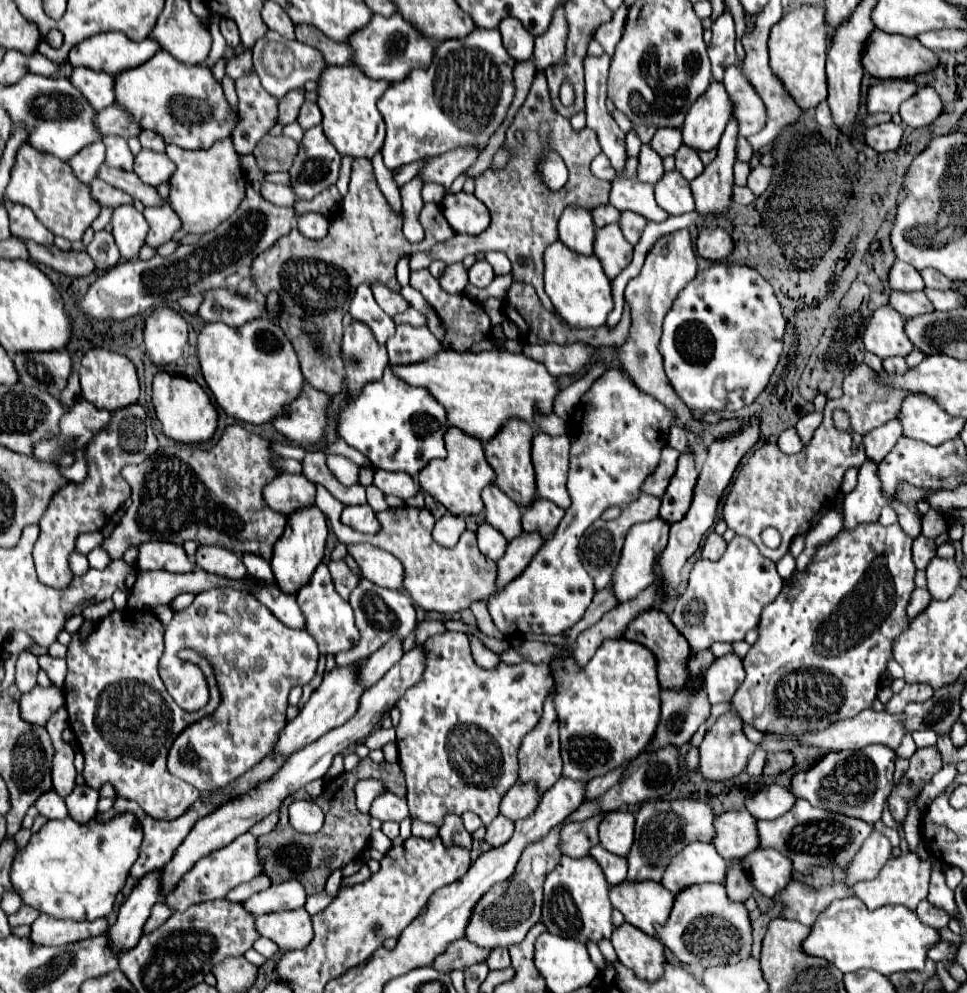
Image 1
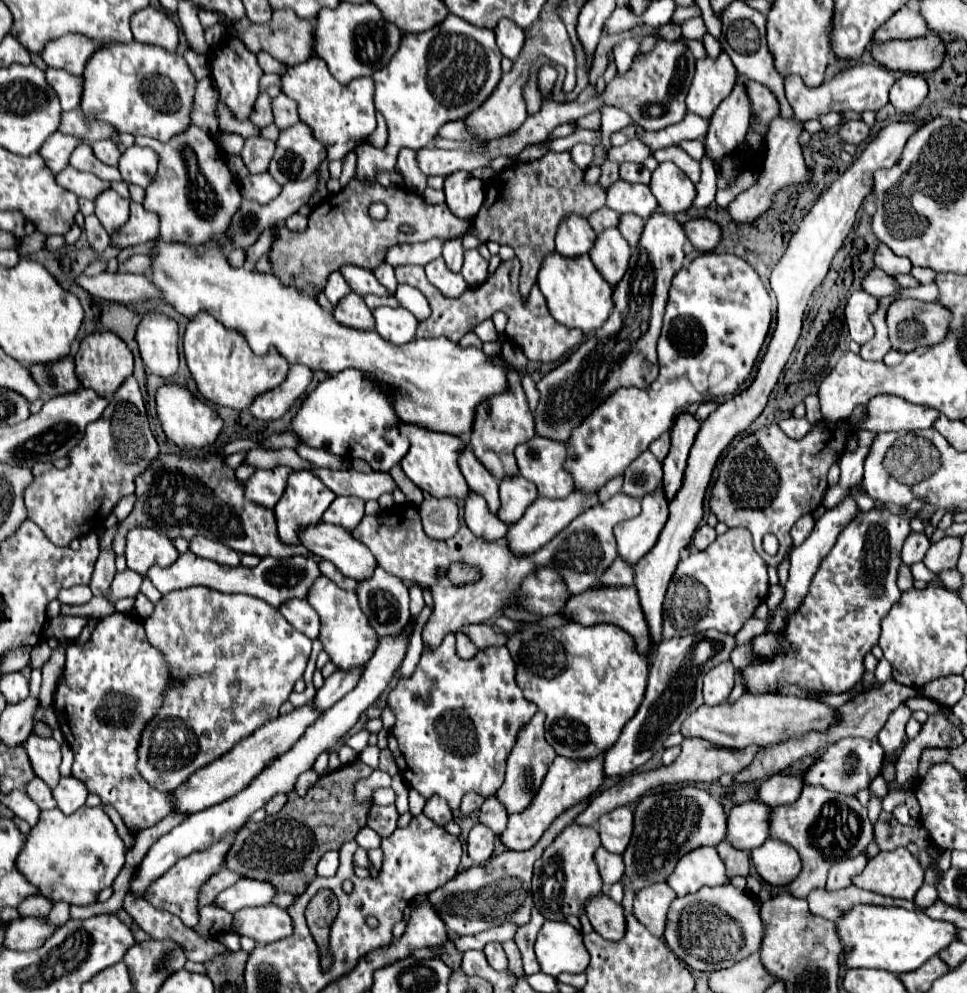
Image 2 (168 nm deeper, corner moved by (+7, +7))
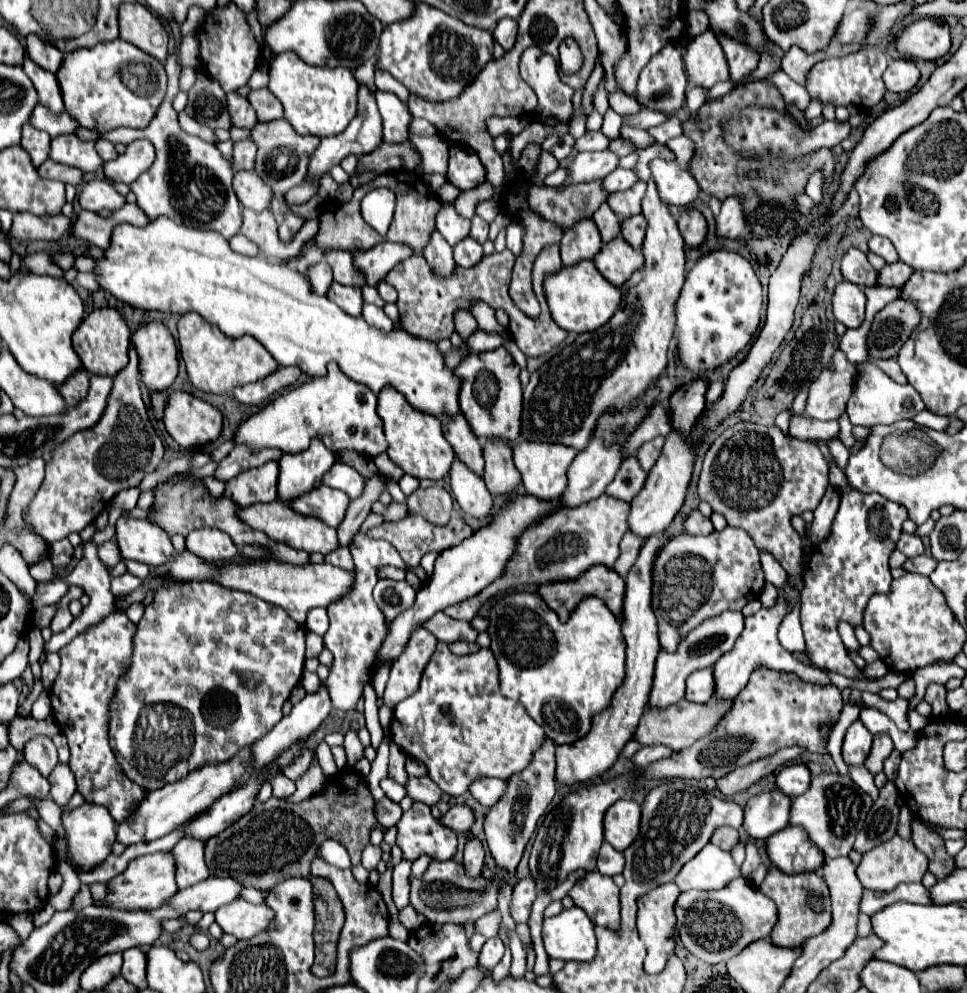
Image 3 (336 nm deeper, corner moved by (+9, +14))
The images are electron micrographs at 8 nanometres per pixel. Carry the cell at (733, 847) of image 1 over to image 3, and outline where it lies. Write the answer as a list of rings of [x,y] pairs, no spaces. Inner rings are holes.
[[[778,788],[752,796],[744,808],[744,830],[748,836],[766,840],[774,832],[784,830],[790,820],[790,802],[792,798]]]

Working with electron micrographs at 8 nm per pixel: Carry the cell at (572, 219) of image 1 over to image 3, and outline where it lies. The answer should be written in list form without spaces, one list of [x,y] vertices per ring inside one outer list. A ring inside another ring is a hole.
[[[584,218],[576,222],[574,228],[566,230],[560,240],[560,248],[562,248],[564,266],[574,266],[582,260],[594,260],[596,252],[600,252],[602,248],[600,232],[594,220]]]

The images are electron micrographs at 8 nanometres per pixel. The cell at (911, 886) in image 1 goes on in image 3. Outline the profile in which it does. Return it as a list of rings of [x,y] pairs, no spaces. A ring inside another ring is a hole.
[[[894,836],[892,840],[872,848],[870,852],[864,854],[860,866],[858,866],[858,878],[864,884],[864,888],[874,890],[874,892],[890,892],[898,884],[904,882],[920,882],[924,872],[928,870],[928,858],[924,852],[920,852],[912,840],[904,840],[900,836]]]

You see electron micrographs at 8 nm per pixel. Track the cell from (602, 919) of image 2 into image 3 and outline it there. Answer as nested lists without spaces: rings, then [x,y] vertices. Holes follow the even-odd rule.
[[[588,872],[580,878],[568,896],[580,906],[594,924],[606,926],[610,930],[620,928],[620,898],[618,886],[612,878],[600,872]]]

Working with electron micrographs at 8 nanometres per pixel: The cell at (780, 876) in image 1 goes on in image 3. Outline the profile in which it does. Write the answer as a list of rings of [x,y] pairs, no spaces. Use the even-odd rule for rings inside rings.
[[[786,826],[772,834],[766,844],[770,864],[786,874],[814,872],[824,864],[824,852],[812,844],[804,828]]]

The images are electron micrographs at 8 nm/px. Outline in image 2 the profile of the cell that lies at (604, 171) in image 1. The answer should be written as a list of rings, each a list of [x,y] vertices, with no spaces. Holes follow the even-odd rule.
[[[578,143],[578,145],[574,145],[574,147],[570,149],[570,153],[572,153],[574,163],[576,163],[580,169],[588,169],[588,167],[592,165],[592,161],[594,161],[594,147],[588,145],[588,143]]]

